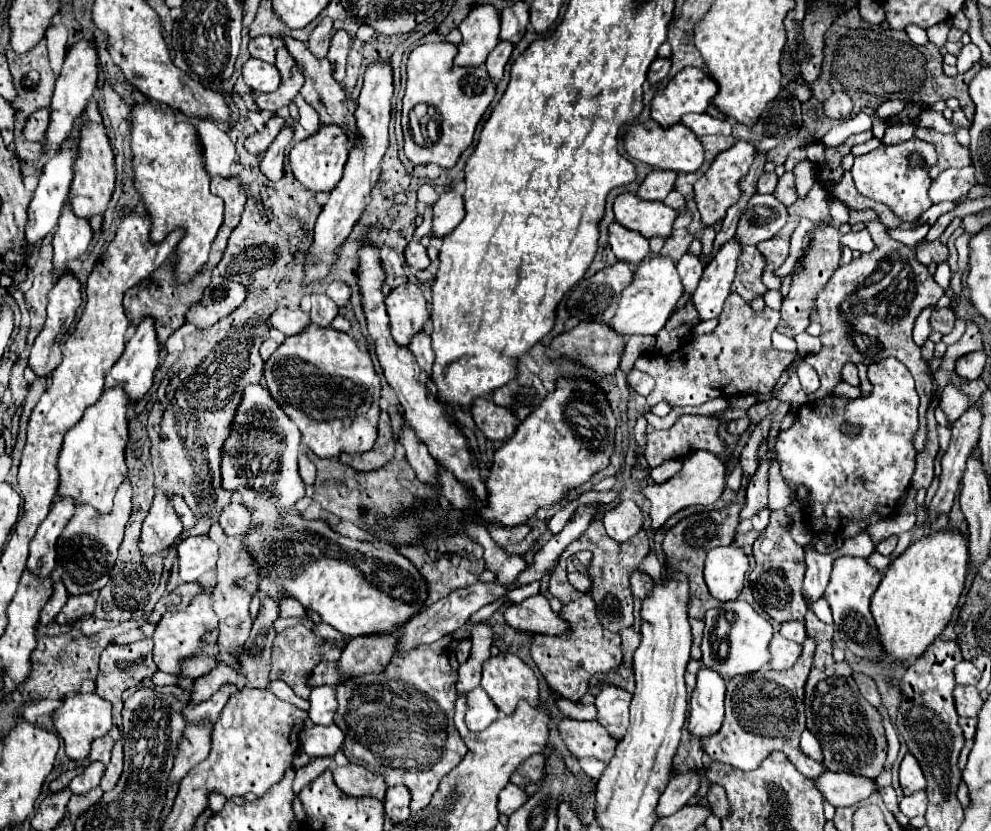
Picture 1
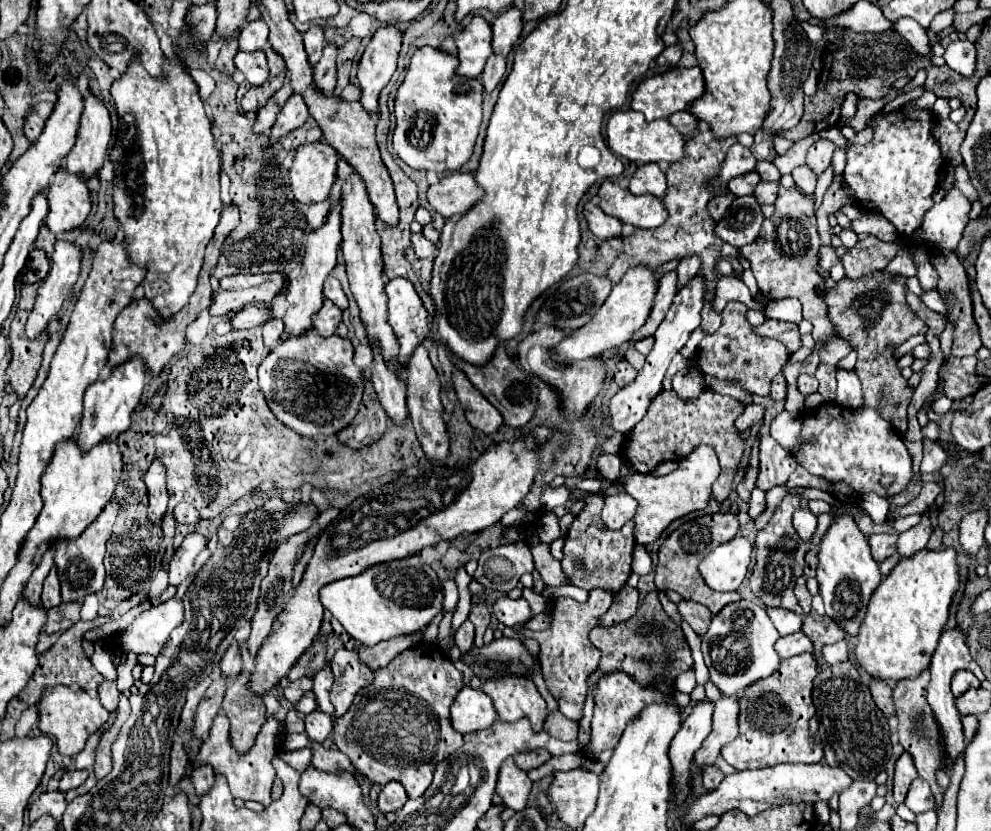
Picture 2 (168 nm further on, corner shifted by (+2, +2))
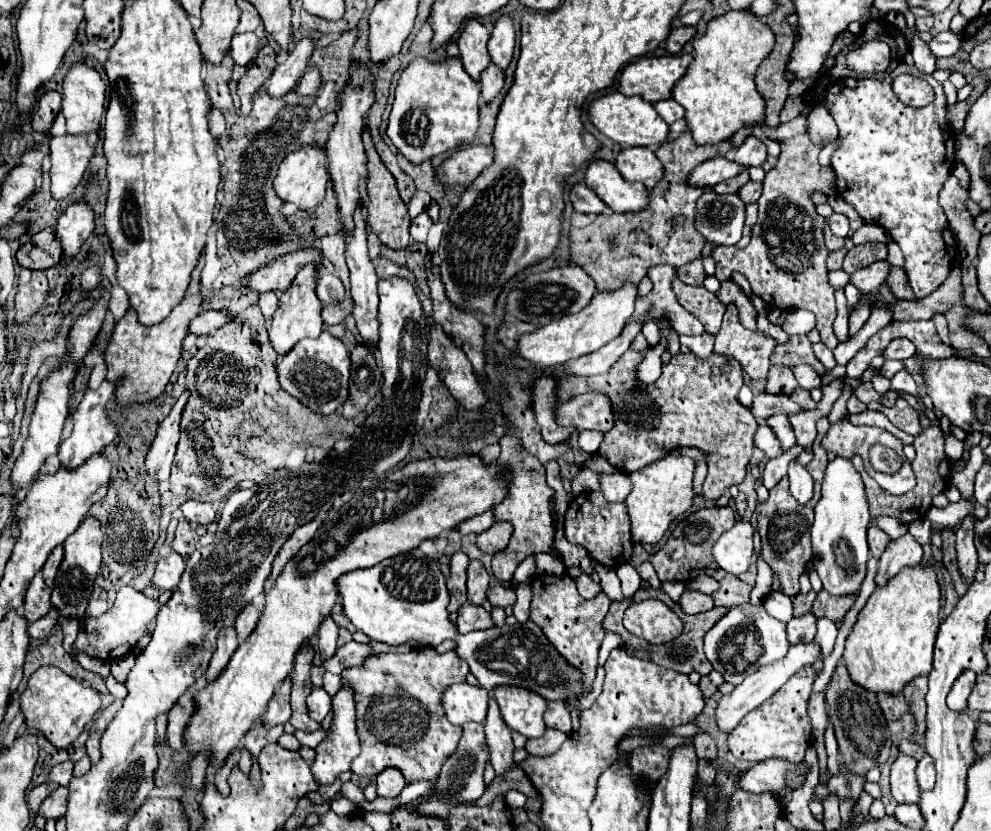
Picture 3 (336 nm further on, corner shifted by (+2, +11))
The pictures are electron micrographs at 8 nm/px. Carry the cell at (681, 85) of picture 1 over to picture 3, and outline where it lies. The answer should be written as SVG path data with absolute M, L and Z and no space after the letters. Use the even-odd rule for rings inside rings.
M686 53L638 59L622 71L618 91L628 97L640 95L648 103L670 99L674 85L686 75L692 61L694 57Z

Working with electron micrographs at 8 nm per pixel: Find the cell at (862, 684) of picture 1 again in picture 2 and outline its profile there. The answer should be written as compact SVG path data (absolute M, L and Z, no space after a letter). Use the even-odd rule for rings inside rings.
M872 680L870 682L870 692L872 692L872 698L874 698L876 706L884 712L884 716L892 716L896 708L894 708L894 700L892 700L892 688L888 686L888 682Z

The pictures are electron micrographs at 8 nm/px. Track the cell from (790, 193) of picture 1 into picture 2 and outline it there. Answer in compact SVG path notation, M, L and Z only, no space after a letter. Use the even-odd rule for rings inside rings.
M760 182L754 188L756 200L760 200L760 204L772 204L776 200L776 192L778 192L778 182Z

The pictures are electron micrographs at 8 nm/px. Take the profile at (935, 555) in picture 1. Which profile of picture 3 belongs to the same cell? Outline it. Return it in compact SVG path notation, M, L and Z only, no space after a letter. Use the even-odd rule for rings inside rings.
M934 565L902 569L886 585L876 587L846 639L844 663L852 679L876 693L900 693L916 675L930 673L938 625L940 585Z

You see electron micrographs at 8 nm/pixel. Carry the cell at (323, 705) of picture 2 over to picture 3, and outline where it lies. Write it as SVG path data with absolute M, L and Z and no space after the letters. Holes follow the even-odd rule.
M326 617L318 629L318 651L320 651L320 657L322 661L330 659L334 653L336 653L336 639L338 639L338 625Z

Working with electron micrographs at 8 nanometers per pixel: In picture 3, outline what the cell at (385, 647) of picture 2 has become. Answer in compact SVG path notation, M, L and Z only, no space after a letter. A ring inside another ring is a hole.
M350 641L350 643L338 647L336 655L332 659L328 659L328 663L324 663L324 667L326 667L326 671L340 675L344 669L362 665L370 655L372 655L372 645L370 643Z

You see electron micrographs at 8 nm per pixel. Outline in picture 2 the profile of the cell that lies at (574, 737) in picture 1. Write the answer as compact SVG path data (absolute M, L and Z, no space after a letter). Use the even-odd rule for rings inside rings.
M560 712L556 714L548 714L546 722L544 722L544 730L548 730L550 736L560 738L560 740L574 740L578 734L578 722L564 718Z

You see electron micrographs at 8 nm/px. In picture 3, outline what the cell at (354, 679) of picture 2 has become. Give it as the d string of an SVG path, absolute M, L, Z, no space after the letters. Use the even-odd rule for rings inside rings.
M342 683L340 691L332 697L332 713L334 713L332 727L328 729L326 739L316 747L316 761L310 767L318 785L334 783L340 777L340 773L350 771L352 761L356 759L356 755L360 755L360 741L358 741L356 723L354 723L354 719L356 719L354 717L356 715L356 711L354 711L354 691L346 683Z

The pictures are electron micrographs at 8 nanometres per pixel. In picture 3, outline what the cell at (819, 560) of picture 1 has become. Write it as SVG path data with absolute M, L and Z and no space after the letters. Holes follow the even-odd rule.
M790 463L788 467L788 479L790 479L790 493L798 501L798 505L806 505L812 499L814 479L812 475L798 463Z

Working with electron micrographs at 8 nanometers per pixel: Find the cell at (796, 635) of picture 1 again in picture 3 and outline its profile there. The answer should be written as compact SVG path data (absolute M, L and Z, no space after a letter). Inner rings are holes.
M776 591L768 593L764 599L764 607L778 621L790 621L794 617L792 615L792 601L784 593L776 593Z

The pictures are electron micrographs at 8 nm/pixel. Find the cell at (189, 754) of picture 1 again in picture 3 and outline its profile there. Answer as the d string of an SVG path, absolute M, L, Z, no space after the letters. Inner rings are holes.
M230 627L228 631L220 631L220 639L218 639L218 645L216 645L216 651L212 655L212 661L210 661L210 667L206 671L206 681L216 681L220 677L220 673L226 669L230 657L234 655L238 647L238 639L236 639L236 631L234 627Z

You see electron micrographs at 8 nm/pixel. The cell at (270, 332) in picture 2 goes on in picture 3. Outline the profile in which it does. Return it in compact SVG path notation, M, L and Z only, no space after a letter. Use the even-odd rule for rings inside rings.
M270 291L270 293L262 293L258 305L260 305L262 313L266 315L266 319L272 319L272 315L274 315L274 311L276 311L276 305L278 305L278 297L276 297L272 291ZM264 309L268 309L268 313L266 313Z

